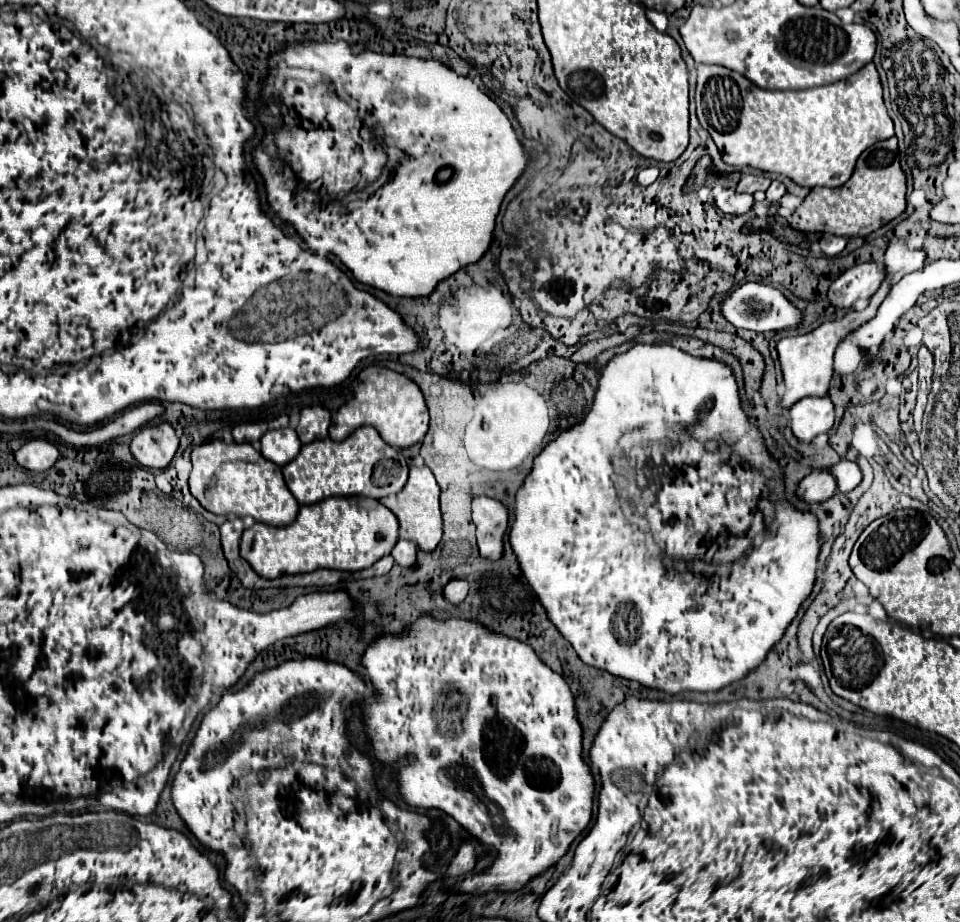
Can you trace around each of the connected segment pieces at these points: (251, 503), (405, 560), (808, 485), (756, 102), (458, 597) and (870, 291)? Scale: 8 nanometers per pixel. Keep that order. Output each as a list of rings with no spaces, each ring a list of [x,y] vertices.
[[[208,441],[194,447],[188,483],[200,505],[216,515],[250,515],[260,523],[284,527],[296,519],[300,509],[298,501],[284,483],[280,467],[264,459],[250,443],[226,445],[224,441]]]
[[[398,541],[392,549],[392,557],[402,567],[412,567],[416,561],[416,545],[412,541]]]
[[[828,469],[812,471],[808,477],[802,479],[802,483],[798,487],[798,495],[810,503],[826,501],[828,497],[834,495],[834,491],[836,491],[836,477],[832,477],[832,473],[828,473]]]
[[[870,63],[846,81],[838,81],[824,87],[804,91],[764,91],[752,85],[746,77],[720,67],[700,65],[698,67],[698,89],[696,89],[698,121],[712,135],[718,145],[722,159],[734,167],[756,167],[786,175],[802,187],[840,187],[844,185],[856,165],[860,153],[880,139],[894,135],[894,123],[886,111],[882,99],[882,83],[876,65]]]
[[[454,579],[454,581],[450,581],[450,583],[444,587],[442,595],[444,595],[444,599],[446,599],[450,605],[458,607],[458,605],[466,599],[466,591],[468,591],[468,583],[462,581],[462,579]]]
[[[862,263],[844,271],[830,289],[830,303],[836,309],[850,309],[858,299],[870,299],[884,279],[884,269],[874,263]]]

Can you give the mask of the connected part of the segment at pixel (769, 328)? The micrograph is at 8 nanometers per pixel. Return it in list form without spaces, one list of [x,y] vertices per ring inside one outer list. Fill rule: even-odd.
[[[754,281],[744,283],[738,289],[730,291],[728,297],[720,303],[720,313],[736,329],[750,329],[760,333],[776,333],[788,327],[796,327],[804,319],[802,311],[790,299],[786,299],[778,289],[764,283],[754,283]]]

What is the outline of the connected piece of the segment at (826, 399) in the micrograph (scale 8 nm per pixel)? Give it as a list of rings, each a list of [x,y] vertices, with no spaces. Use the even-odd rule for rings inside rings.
[[[830,395],[804,397],[790,407],[792,433],[800,441],[812,441],[820,433],[826,433],[834,425],[836,413]]]

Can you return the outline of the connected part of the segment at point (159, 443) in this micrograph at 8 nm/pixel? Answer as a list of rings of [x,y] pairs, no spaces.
[[[164,421],[164,423],[140,429],[134,435],[130,449],[132,449],[132,455],[144,467],[162,469],[172,461],[178,449],[178,437],[176,437],[174,427]]]

